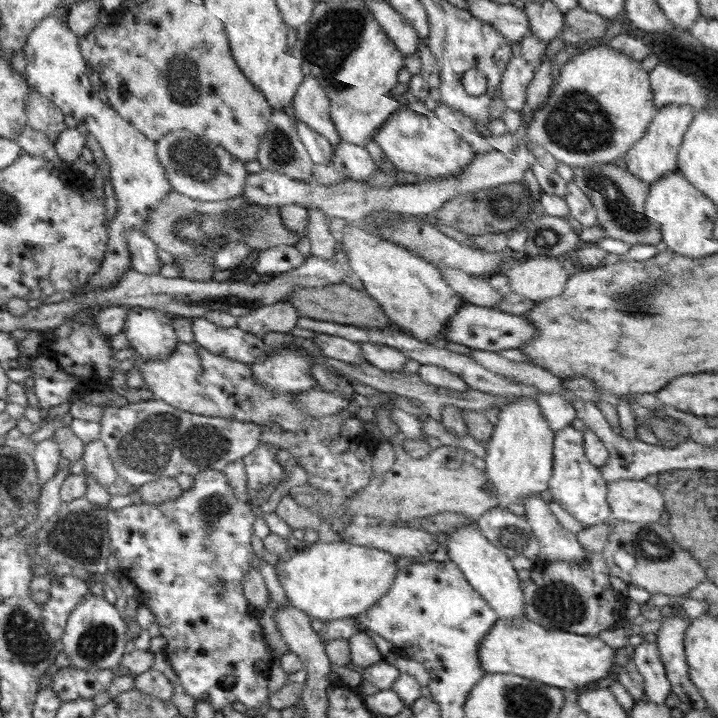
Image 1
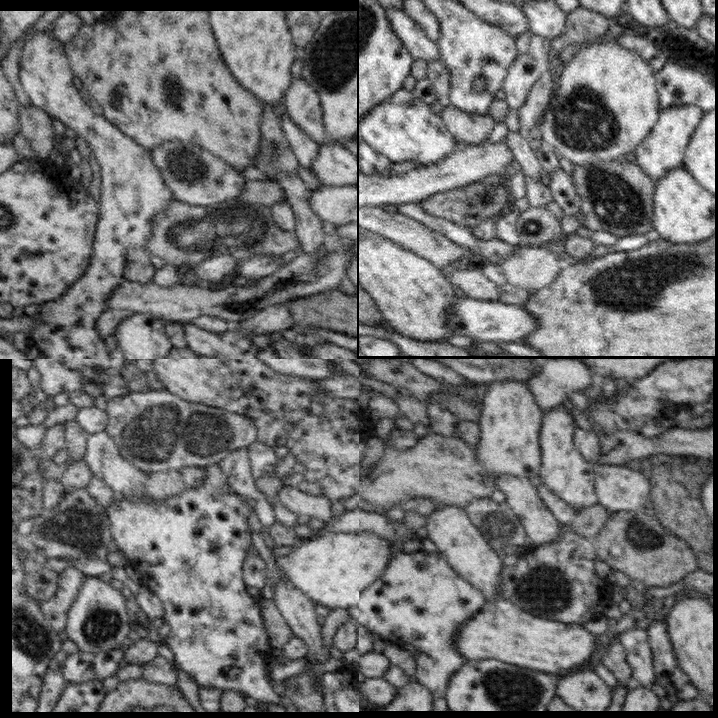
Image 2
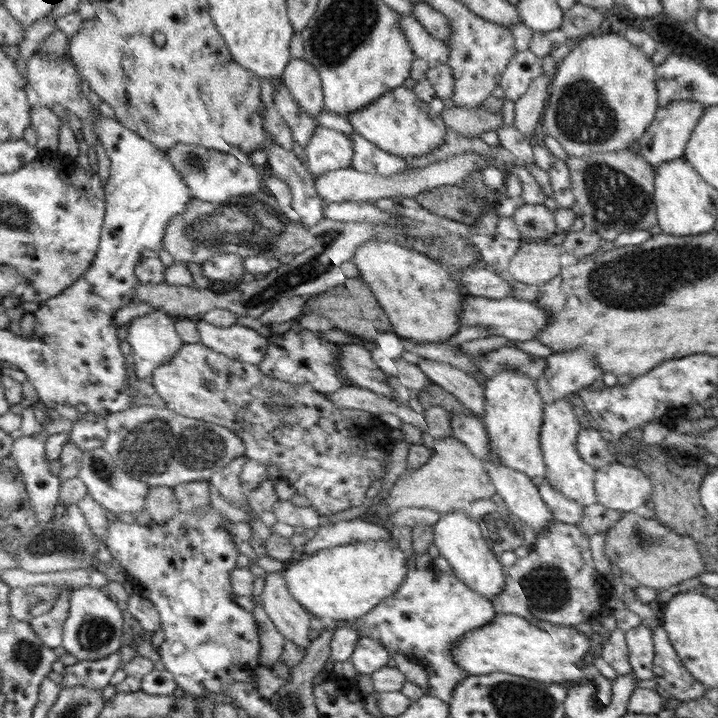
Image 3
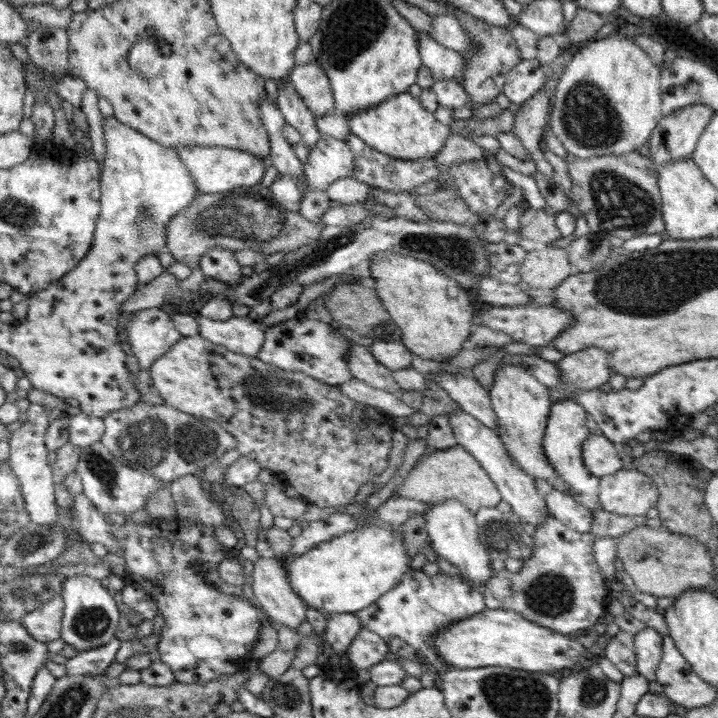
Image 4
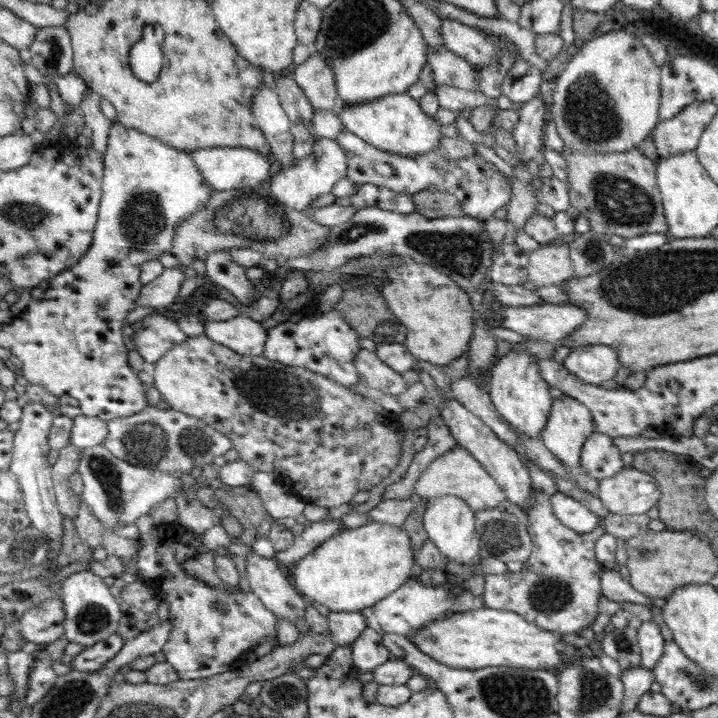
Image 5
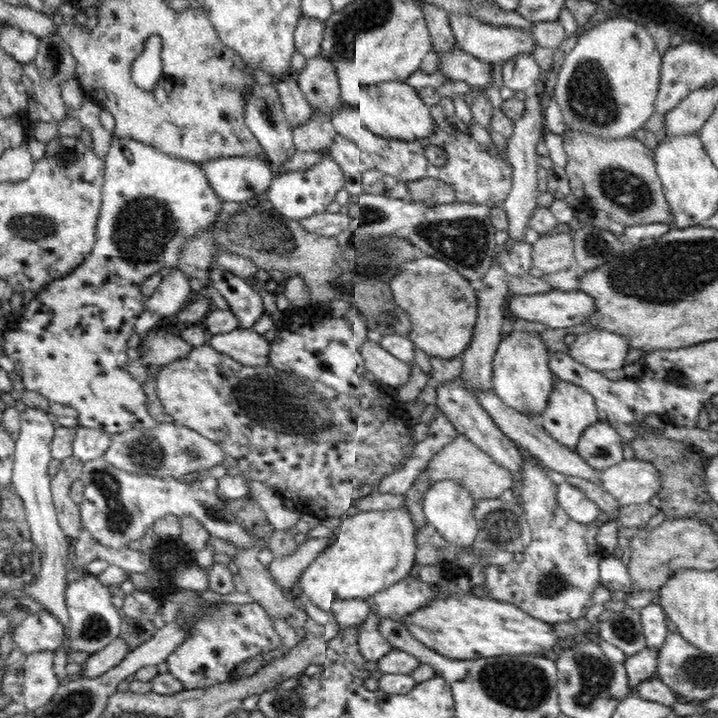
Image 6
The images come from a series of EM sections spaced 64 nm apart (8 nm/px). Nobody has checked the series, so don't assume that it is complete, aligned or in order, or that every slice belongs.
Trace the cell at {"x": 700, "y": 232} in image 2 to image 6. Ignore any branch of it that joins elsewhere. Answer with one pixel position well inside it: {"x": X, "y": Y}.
{"x": 695, "y": 186}

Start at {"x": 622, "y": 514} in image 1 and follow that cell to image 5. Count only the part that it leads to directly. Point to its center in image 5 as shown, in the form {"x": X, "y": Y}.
{"x": 632, "y": 492}

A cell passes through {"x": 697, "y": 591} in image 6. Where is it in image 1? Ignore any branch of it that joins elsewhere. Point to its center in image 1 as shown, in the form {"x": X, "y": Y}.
{"x": 713, "y": 656}

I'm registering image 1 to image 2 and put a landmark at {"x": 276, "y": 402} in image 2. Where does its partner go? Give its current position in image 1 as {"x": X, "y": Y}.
{"x": 273, "y": 413}

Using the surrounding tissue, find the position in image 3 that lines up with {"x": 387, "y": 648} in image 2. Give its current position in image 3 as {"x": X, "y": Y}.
{"x": 397, "y": 662}

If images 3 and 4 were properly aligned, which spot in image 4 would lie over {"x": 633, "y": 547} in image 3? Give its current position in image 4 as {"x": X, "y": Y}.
{"x": 638, "y": 554}

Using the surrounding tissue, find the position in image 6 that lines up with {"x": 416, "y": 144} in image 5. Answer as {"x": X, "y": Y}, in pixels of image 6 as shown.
{"x": 417, "y": 133}

